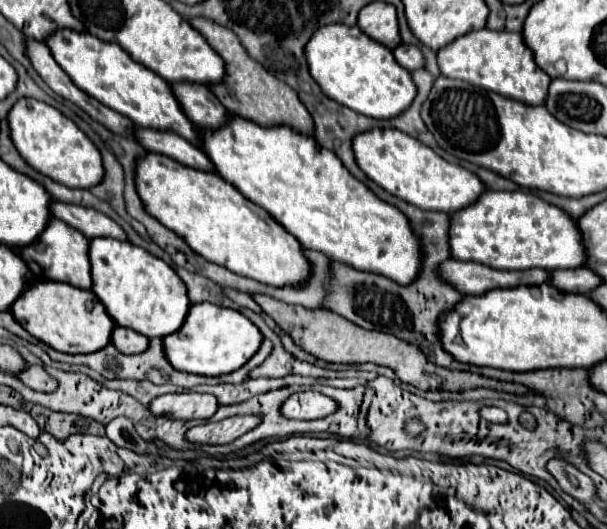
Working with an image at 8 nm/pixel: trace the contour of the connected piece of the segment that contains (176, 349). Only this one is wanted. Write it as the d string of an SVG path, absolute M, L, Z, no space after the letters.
M192 304L180 330L164 338L164 354L168 362L182 372L198 376L220 376L238 370L252 358L262 342L260 330L238 310L222 308L218 304Z

